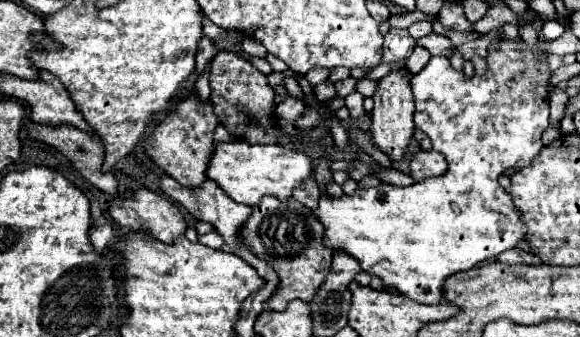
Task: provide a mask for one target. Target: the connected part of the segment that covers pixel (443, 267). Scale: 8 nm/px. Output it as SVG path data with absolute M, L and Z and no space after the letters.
M544 22L542 30L538 32L538 56L536 50L526 44L500 40L488 50L488 70L484 76L466 76L464 72L454 70L446 56L434 56L412 80L416 100L414 124L430 136L434 150L446 156L446 174L416 182L408 188L380 184L376 188L358 186L354 194L342 194L338 198L322 194L318 208L312 210L324 226L322 244L354 256L360 262L360 268L382 278L386 288L396 288L400 294L422 304L442 302L440 288L448 276L460 270L470 270L486 258L494 258L504 250L516 248L516 244L524 240L526 226L522 224L510 196L498 184L498 176L508 168L528 166L544 146L540 136L550 124L548 84L552 70L546 64L548 52L542 42L556 40L562 36L562 32L562 24Z

